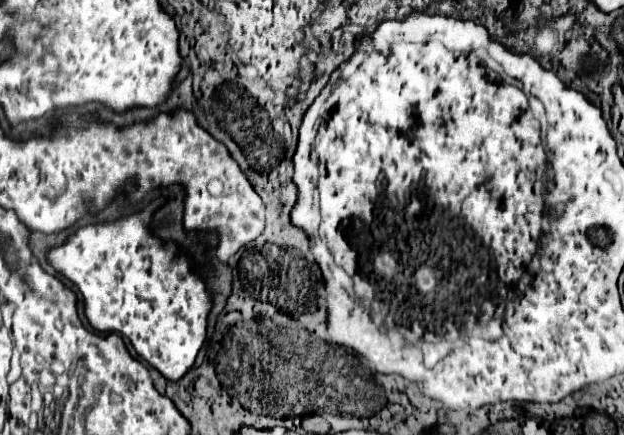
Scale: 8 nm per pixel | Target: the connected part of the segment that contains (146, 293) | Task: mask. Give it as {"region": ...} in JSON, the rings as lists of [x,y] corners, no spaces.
{"region":[[[155,201],[149,209],[143,209],[143,213],[129,215],[115,223],[81,227],[63,247],[57,247],[49,253],[49,263],[79,287],[85,301],[85,315],[95,329],[107,333],[117,331],[129,337],[135,351],[149,361],[149,365],[159,369],[167,379],[177,381],[191,369],[205,341],[211,299],[199,275],[191,271],[193,263],[185,255],[179,255],[173,243],[163,245],[149,233],[147,225],[151,211],[157,205],[159,201]]]}

